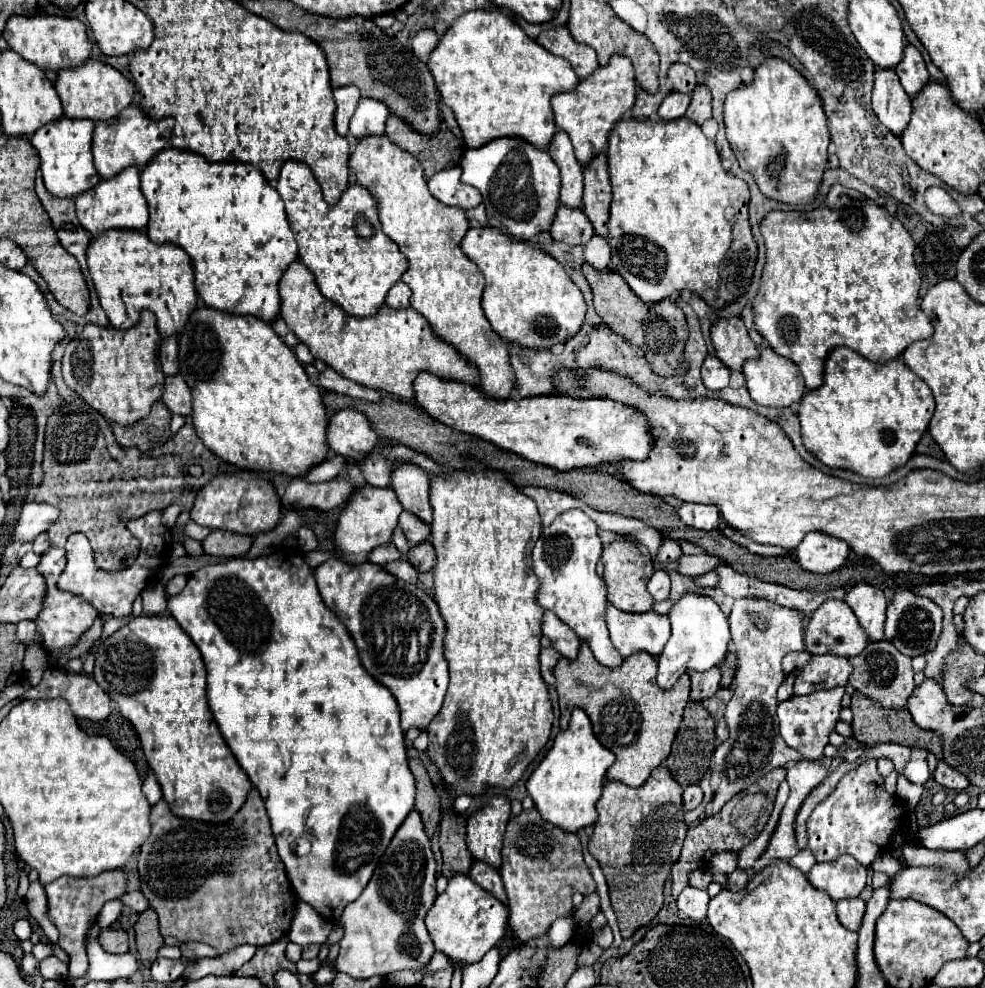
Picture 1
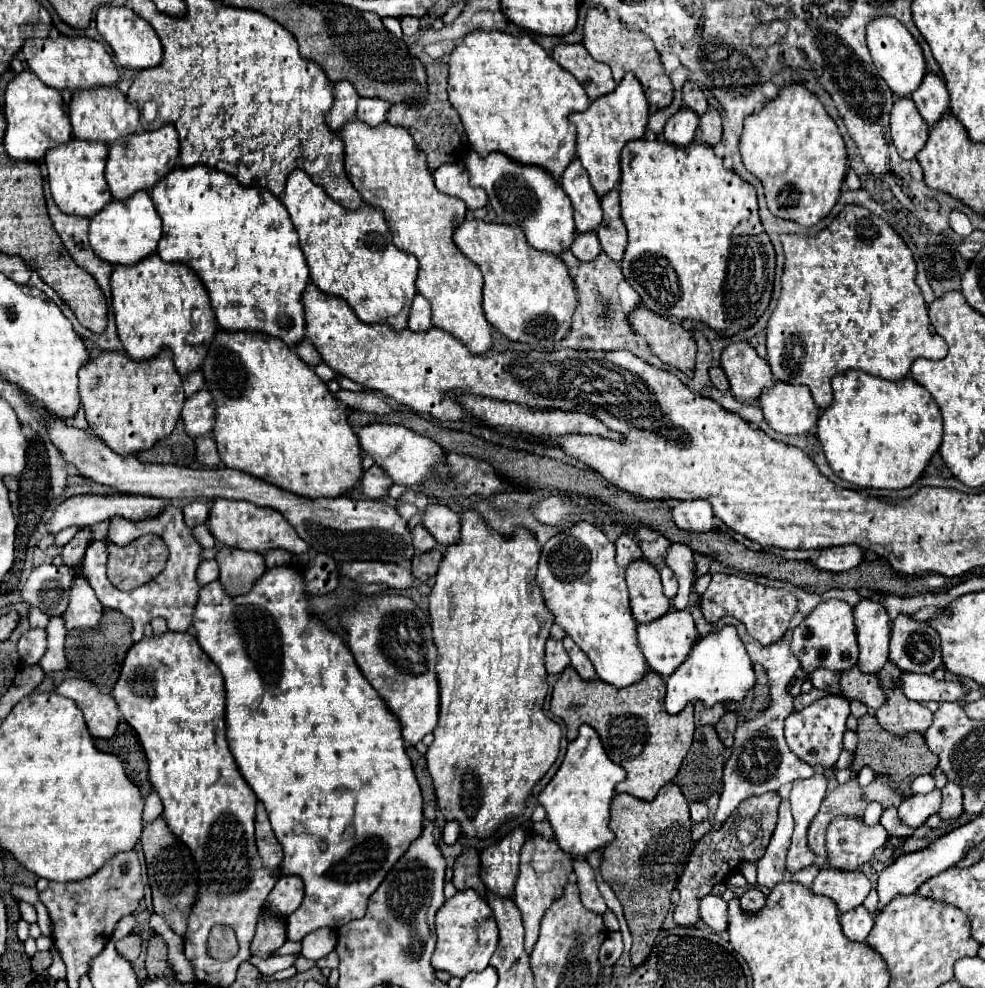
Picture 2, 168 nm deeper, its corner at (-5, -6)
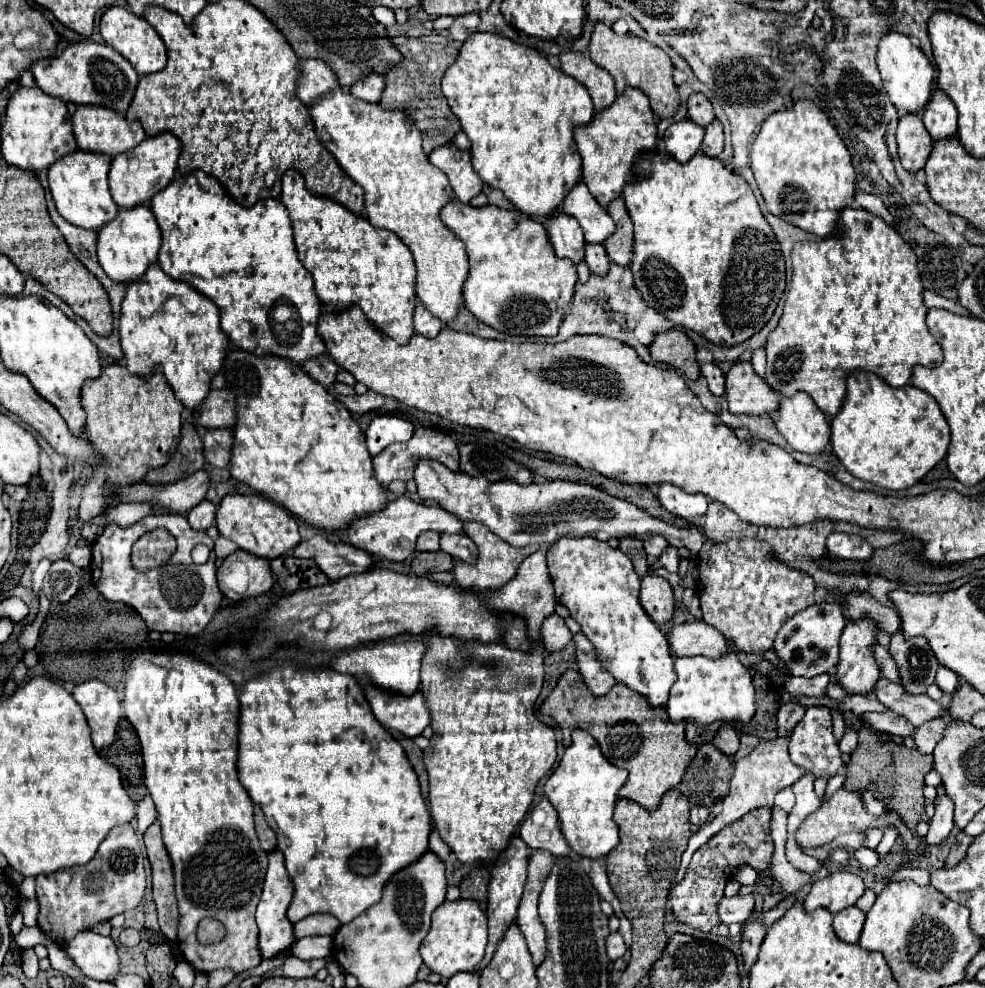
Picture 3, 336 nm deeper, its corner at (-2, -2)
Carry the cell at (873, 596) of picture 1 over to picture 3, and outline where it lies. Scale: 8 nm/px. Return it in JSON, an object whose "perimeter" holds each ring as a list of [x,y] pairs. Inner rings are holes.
{"perimeter":[[[870,617],[850,621],[840,637],[840,663],[836,667],[838,683],[846,693],[870,693],[880,679],[880,669],[874,659],[878,627]]]}

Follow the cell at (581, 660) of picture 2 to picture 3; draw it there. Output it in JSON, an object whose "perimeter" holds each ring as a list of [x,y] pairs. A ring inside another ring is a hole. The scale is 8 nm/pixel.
{"perimeter":[[[582,633],[574,635],[574,643],[576,643],[578,671],[580,671],[586,687],[594,695],[606,695],[612,689],[612,685],[616,683],[614,677],[610,677],[610,673],[602,671],[602,667],[598,665],[598,659],[594,659],[594,653],[592,653],[588,639]]]}

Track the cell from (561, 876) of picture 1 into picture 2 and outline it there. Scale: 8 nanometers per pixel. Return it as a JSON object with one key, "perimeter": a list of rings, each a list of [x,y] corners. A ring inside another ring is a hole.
{"perimeter":[[[533,835],[525,841],[521,849],[521,865],[519,865],[519,879],[515,883],[515,905],[521,911],[523,925],[525,925],[525,951],[531,953],[533,945],[539,937],[539,925],[545,909],[555,901],[555,897],[563,895],[563,887],[567,883],[567,875],[571,873],[571,855],[563,853],[555,841],[549,841],[541,835]]]}

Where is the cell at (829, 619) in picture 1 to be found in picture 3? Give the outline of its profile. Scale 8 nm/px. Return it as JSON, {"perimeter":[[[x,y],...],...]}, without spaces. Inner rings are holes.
{"perimeter":[[[824,601],[814,603],[806,607],[802,613],[796,613],[782,625],[778,631],[778,637],[774,641],[774,651],[780,659],[786,661],[792,675],[800,677],[816,677],[822,673],[828,673],[840,661],[840,635],[846,625],[846,617],[842,611],[842,605],[836,601]]]}

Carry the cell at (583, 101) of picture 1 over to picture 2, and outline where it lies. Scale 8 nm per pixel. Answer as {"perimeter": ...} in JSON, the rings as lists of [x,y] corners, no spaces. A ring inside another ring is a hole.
{"perimeter":[[[627,73],[613,93],[595,99],[587,111],[573,113],[569,121],[577,127],[577,157],[589,173],[595,193],[601,197],[613,191],[621,181],[621,149],[629,141],[643,139],[649,123],[649,103],[641,83]]]}

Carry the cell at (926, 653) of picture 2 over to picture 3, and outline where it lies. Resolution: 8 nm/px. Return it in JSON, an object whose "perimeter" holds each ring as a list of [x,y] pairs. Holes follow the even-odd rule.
{"perimeter":[[[900,629],[892,635],[890,653],[900,667],[902,687],[908,689],[908,693],[924,693],[926,687],[934,683],[938,659],[924,637],[906,639]]]}

